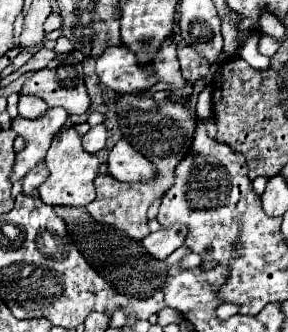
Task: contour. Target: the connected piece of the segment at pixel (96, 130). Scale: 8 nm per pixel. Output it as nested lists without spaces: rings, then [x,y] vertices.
[[[95,125],[91,127],[83,137],[81,137],[81,145],[87,153],[97,153],[99,149],[105,147],[105,139],[107,139],[107,129],[105,125]]]

